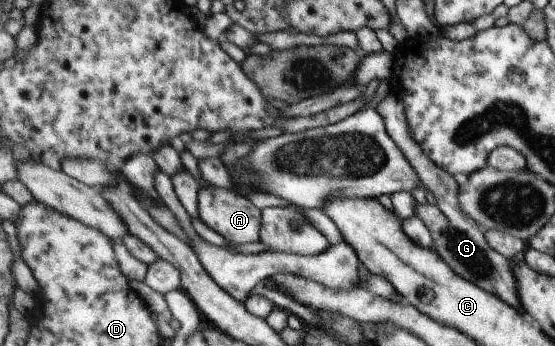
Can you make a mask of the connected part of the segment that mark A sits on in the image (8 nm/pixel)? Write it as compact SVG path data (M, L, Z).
M208 185L208 187L200 189L200 201L198 203L200 204L200 219L210 229L224 235L228 241L232 241L236 245L240 245L240 243L250 245L250 243L260 242L263 213L246 196L238 195L230 189Z

